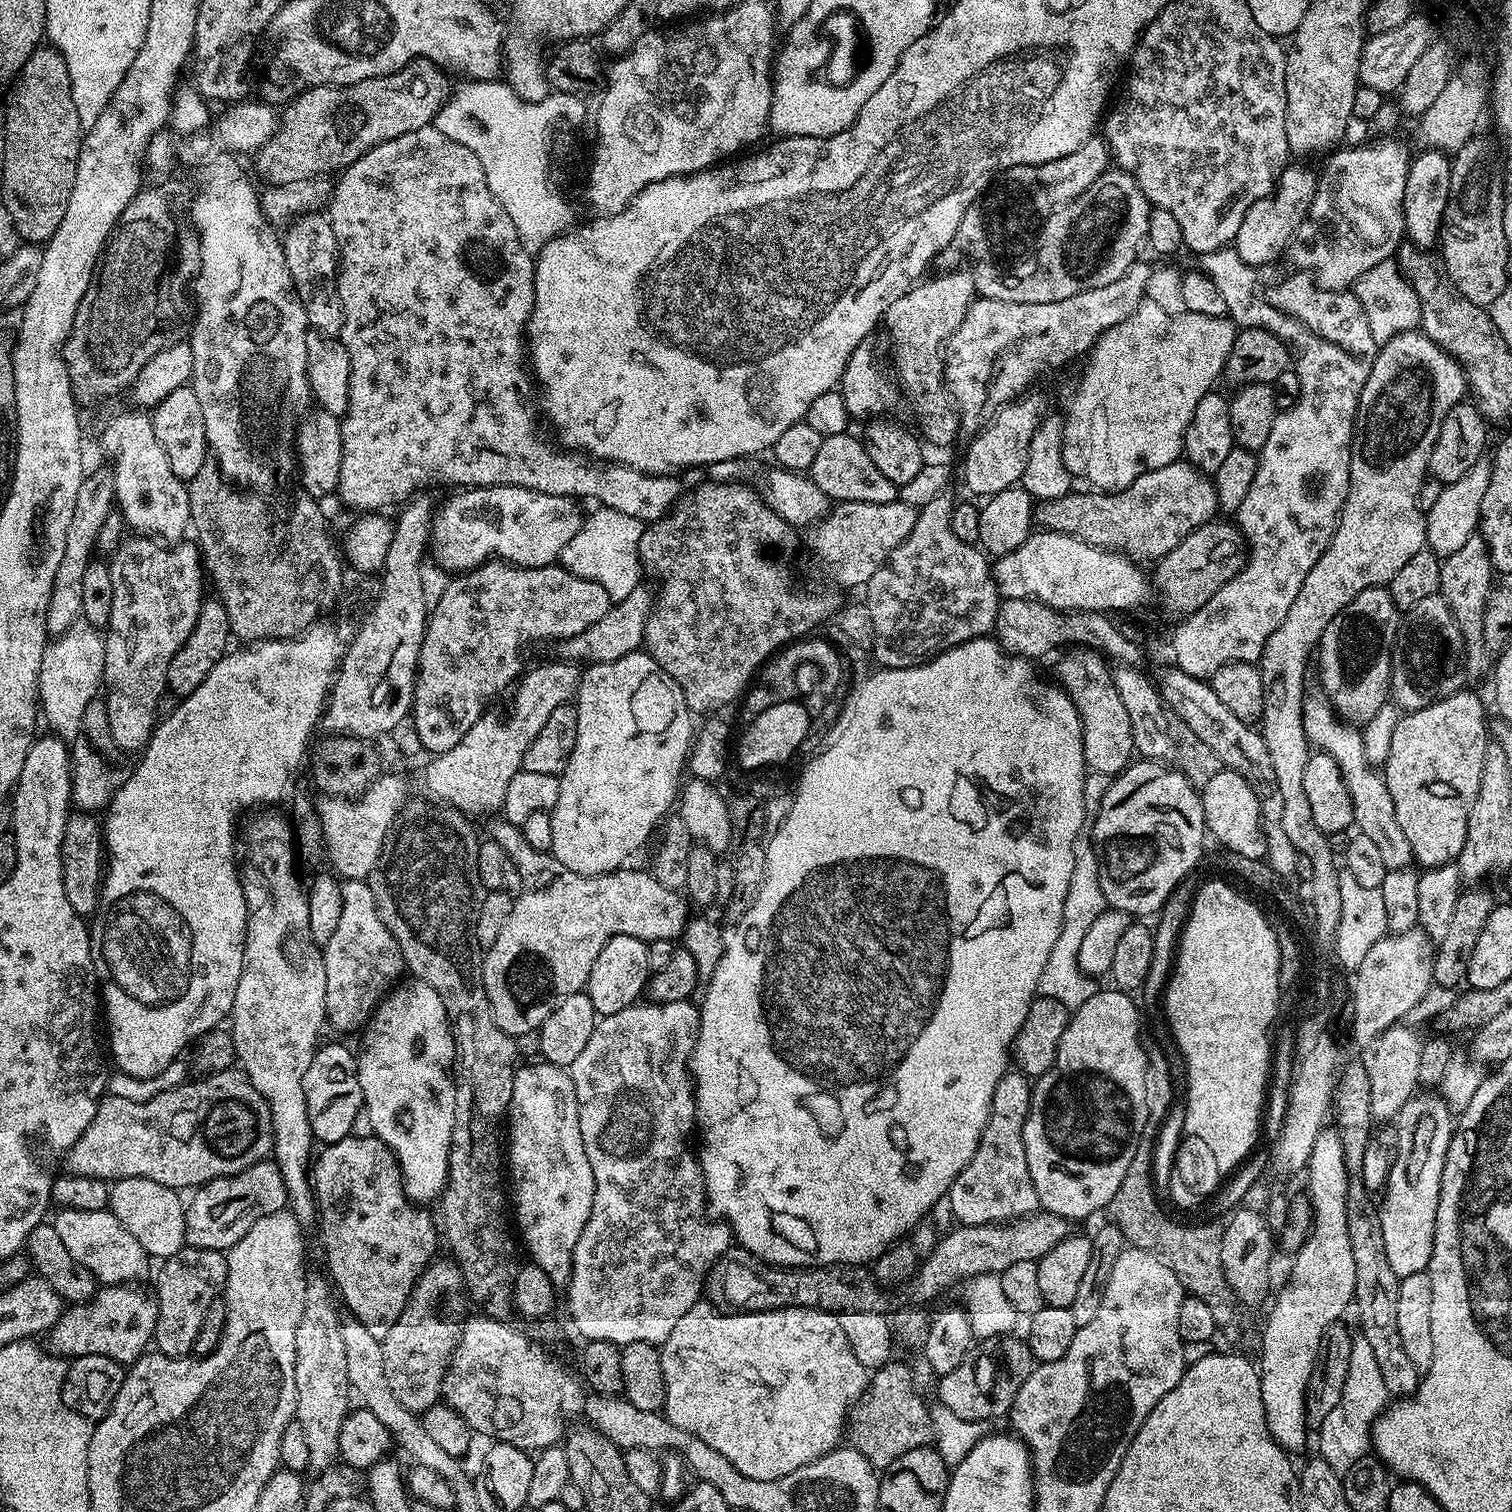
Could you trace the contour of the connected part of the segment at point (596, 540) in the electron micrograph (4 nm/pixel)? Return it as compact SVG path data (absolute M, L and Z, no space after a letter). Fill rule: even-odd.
M597 507L593 516L585 519L583 526L566 542L559 563L578 578L598 582L607 590L613 602L630 598L634 590L641 587L642 565L640 563L640 539L645 525L630 514L618 510Z

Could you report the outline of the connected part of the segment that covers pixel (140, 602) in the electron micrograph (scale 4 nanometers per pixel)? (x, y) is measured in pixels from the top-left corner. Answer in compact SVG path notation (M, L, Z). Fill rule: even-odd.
M144 534L133 537L133 540L128 538L121 543L108 565L110 578L114 578L114 610L103 637L103 687L108 688L110 734L124 754L143 753L148 745L168 687L170 658L174 658L186 638L190 638L206 596L200 581L206 576L202 552L195 543L176 542L165 547Z

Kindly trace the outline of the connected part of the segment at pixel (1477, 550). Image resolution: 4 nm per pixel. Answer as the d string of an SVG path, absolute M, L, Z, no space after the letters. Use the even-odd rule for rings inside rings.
M1479 534L1471 536L1459 550L1454 550L1454 554L1441 559L1440 569L1442 582L1439 595L1446 598L1454 614L1454 622L1458 622L1458 630L1464 639L1464 671L1467 679L1487 681L1493 675L1494 656L1486 646L1483 623L1486 622L1488 595L1494 587L1494 569L1484 537Z

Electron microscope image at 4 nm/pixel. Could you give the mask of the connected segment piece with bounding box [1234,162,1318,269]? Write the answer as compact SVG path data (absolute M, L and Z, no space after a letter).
M1296 162L1285 168L1272 193L1246 210L1246 218L1242 218L1242 226L1238 226L1234 241L1234 249L1243 263L1263 269L1266 264L1274 263L1279 256L1283 257L1287 253L1298 226L1308 216L1318 183L1317 173L1312 173L1300 164L1303 163Z

